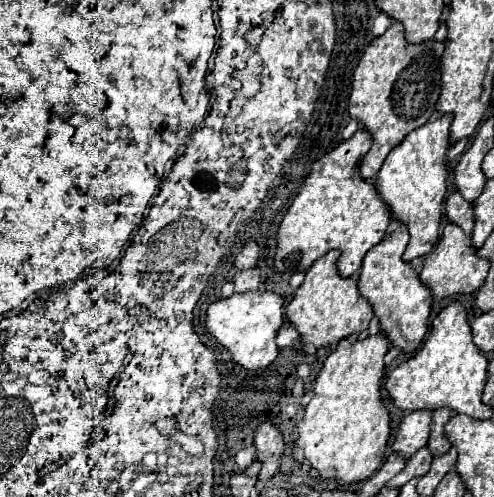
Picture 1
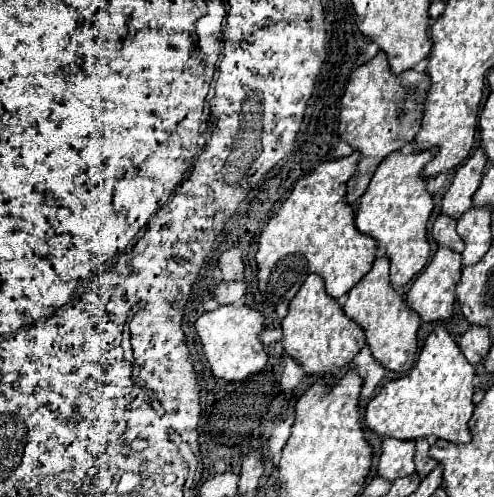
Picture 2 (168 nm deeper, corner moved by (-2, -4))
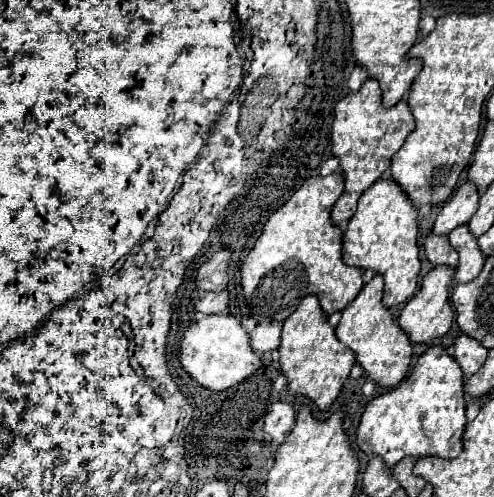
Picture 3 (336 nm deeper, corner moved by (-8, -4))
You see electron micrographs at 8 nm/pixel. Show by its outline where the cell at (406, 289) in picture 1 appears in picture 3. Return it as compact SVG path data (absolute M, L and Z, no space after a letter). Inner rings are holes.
M374 275L372 281L368 281L358 293L358 297L342 311L342 321L336 327L336 335L356 353L356 361L364 367L368 379L384 387L396 387L410 369L412 343L404 329L400 329L390 309L382 303L382 291L384 279L380 275Z

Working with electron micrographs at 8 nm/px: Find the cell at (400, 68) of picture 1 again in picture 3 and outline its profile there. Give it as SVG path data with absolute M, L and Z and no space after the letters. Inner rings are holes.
M372 77L364 81L360 91L352 91L336 103L332 125L332 153L340 159L340 169L344 171L346 179L346 189L332 209L332 221L336 225L344 225L354 215L360 195L376 179L380 179L384 171L390 169L394 153L400 151L406 137L416 129L414 121L416 119L412 117L412 111L406 101L400 101L394 107L382 105L380 83Z

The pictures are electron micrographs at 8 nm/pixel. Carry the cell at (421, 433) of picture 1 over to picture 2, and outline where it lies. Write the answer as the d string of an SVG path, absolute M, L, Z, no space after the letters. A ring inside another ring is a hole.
M384 439L382 453L378 457L376 473L386 481L394 481L400 477L408 477L414 473L414 445L406 445L406 441Z

